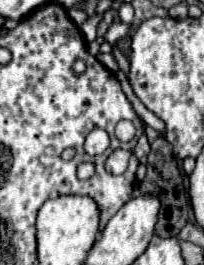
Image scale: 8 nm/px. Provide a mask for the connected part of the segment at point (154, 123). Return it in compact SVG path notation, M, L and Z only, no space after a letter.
M118 72L116 74L118 76L118 80L120 80L120 84L122 84L122 90L124 90L124 94L128 96L128 100L132 102L132 106L134 106L134 110L136 110L136 114L148 124L148 126L152 126L156 132L160 132L160 134L164 134L164 122L156 116L156 114L152 114L150 110L146 110L144 108L144 104L134 96L134 92L132 92L132 88L130 88L130 84L128 84L128 78L126 78L126 74L124 72Z

